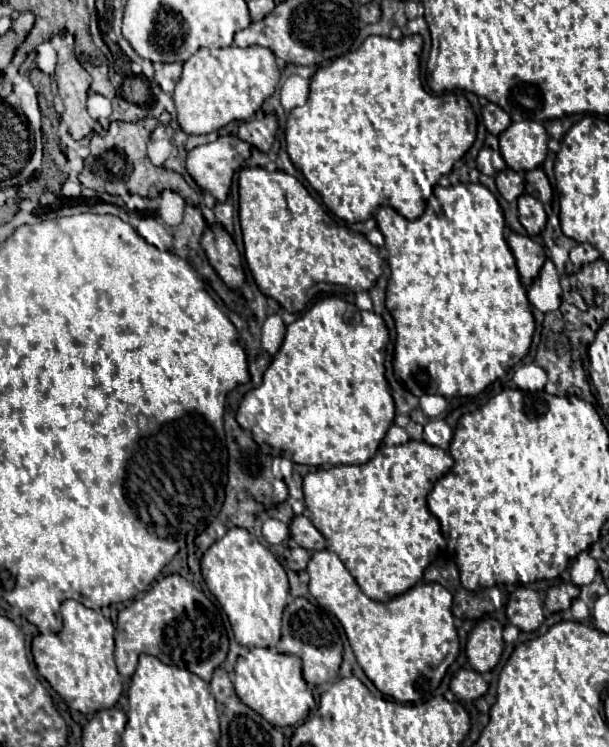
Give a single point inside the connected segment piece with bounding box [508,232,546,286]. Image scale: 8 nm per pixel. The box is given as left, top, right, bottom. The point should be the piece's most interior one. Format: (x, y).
(529, 256)

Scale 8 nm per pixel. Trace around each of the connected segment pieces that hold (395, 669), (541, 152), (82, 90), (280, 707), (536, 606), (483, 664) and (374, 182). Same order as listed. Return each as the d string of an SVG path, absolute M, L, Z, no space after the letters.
M320 550L312 556L308 562L308 574L310 574L310 594L316 598L318 605L333 614L344 626L344 632L348 636L348 642L356 654L358 664L366 672L366 676L374 682L374 686L384 694L390 696L398 702L424 702L428 696L434 694L434 690L440 686L446 670L450 664L456 660L460 642L454 626L454 616L452 616L452 594L440 586L440 584L420 584L414 586L412 590L392 598L390 602L376 602L370 600L352 574L346 570L342 560L332 554L330 550Z
M512 122L500 136L500 154L516 172L528 172L540 166L548 152L548 134L540 122Z
M58 34L52 38L52 46L58 52L56 66L56 84L58 96L64 102L62 120L68 124L74 140L82 140L84 136L96 132L96 120L92 120L86 112L86 94L90 88L90 74L80 66L74 56L74 38L70 34Z
M250 648L234 666L234 690L238 698L274 726L294 726L314 710L314 696L302 678L302 662L294 654L280 654L268 648Z
M524 586L516 588L510 594L510 600L506 606L506 616L508 616L510 624L514 624L516 628L520 628L524 632L538 630L540 624L544 622L544 610L542 610L542 600L540 600L538 592L524 588Z
M484 618L476 624L468 638L466 656L476 672L488 672L498 664L502 648L502 624L496 618Z
M418 34L414 36L402 36L400 40L392 40L392 38L382 38L382 36L368 36L364 40L364 44L358 50L352 50L336 60L332 60L328 66L322 66L316 70L316 74L310 78L310 96L306 100L304 106L294 108L288 114L288 122L286 122L286 150L288 156L292 160L292 164L296 166L296 170L300 170L304 174L304 178L310 182L310 186L320 194L322 202L326 204L326 208L340 220L354 224L354 222L364 222L368 220L380 206L392 206L396 212L400 212L404 218L408 220L416 220L420 214L424 214L426 201L432 195L431 189L425 192L425 182L430 188L438 184L442 174L450 174L454 162L458 162L466 150L474 144L476 140L476 118L474 118L474 110L470 106L470 102L462 96L462 94L428 94L422 88L420 78L420 54L422 52L422 38Z

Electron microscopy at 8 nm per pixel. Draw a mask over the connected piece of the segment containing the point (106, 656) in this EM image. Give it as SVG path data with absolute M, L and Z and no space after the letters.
M76 600L62 602L60 614L64 620L64 628L60 632L52 636L38 634L32 640L32 656L38 674L48 680L70 710L92 714L114 708L122 694L122 682L114 659L113 623Z

